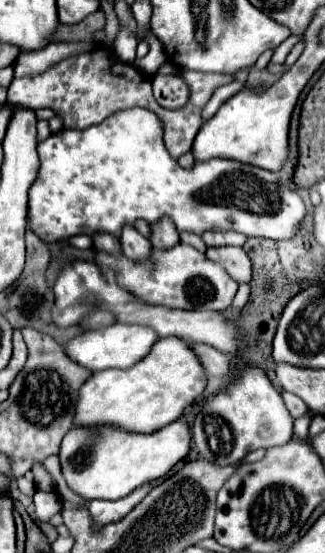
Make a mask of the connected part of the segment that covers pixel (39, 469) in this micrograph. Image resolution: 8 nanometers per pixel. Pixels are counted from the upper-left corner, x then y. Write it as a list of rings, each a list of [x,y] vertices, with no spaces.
[[[35,464],[33,474],[35,474],[35,486],[39,490],[53,490],[53,478],[49,478],[49,472],[43,470],[43,464]]]

